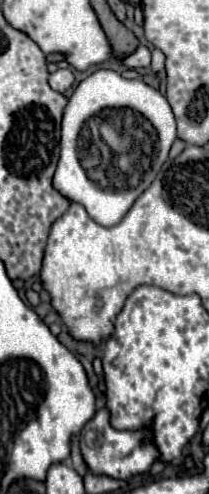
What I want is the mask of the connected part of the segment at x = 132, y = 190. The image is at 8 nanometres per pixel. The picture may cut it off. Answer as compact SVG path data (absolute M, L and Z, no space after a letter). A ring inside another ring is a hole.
M100 68L74 88L64 108L54 188L72 202L80 202L98 224L114 226L152 184L160 166L166 162L174 140L176 120L160 90L148 86L144 80L128 80L110 68ZM102 124L112 126L116 146L110 146L102 138ZM130 140L134 144L134 152L124 148ZM112 154L116 160L110 160ZM126 166L134 166L134 170L128 172L124 170Z

